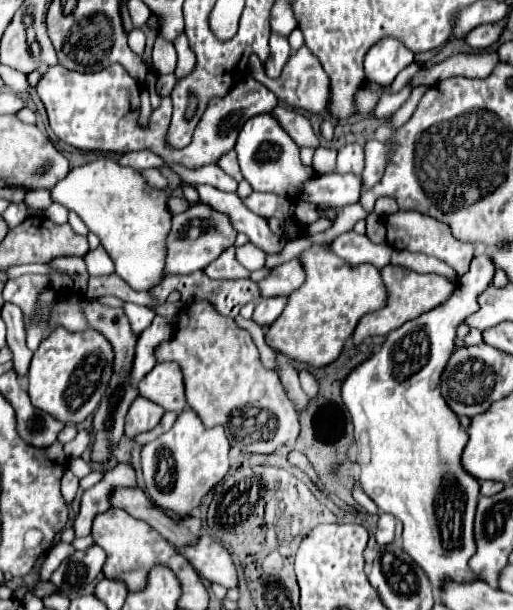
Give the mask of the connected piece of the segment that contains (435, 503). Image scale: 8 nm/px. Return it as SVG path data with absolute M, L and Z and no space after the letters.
M487 253L475 257L469 271L459 277L453 295L445 303L389 333L381 349L373 351L369 359L351 369L341 383L341 397L355 427L359 483L383 513L391 513L403 523L403 547L409 557L429 575L435 589L441 587L445 577L451 577L459 583L475 579L467 567L467 561L475 553L473 517L479 499L479 483L473 479L473 475L465 475L465 467L461 467L461 451L465 449L469 435L461 427L459 417L449 411L449 405L441 395L441 371L445 371L449 355L453 355L457 349L457 327L477 311L477 299L481 291L491 285L493 271L495 267Z

